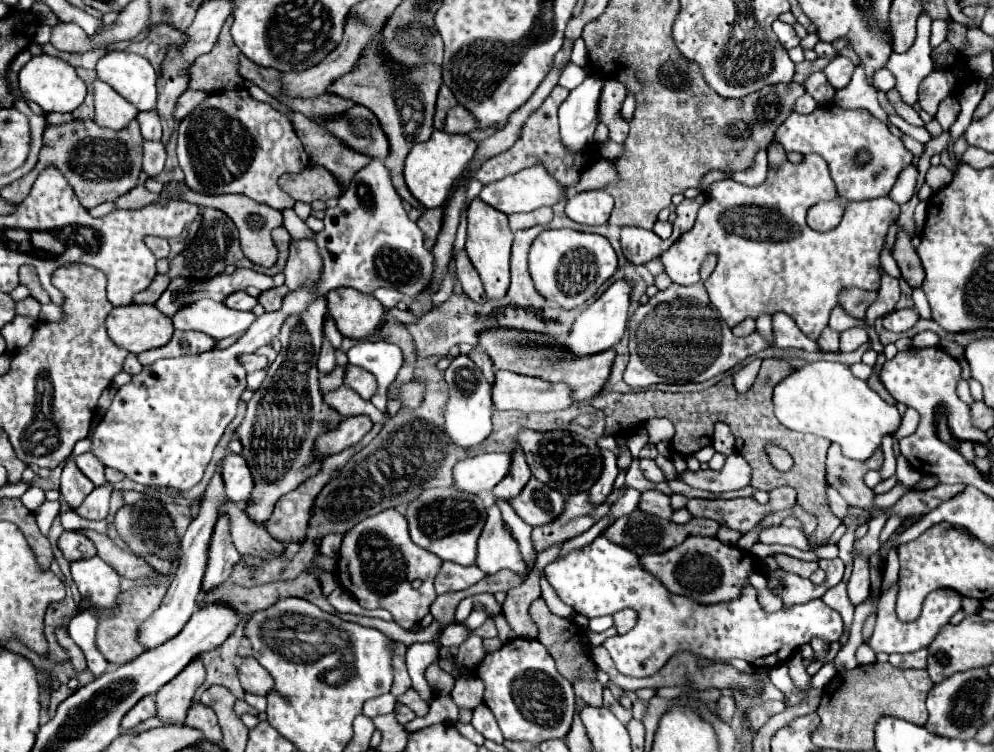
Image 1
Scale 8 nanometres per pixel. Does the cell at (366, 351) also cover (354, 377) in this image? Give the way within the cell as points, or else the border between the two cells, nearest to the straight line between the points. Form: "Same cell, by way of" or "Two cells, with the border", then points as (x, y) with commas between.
Two cells, with the border (349, 363), (354, 364), (356, 367), (364, 368), (364, 371), (369, 371), (373, 376), (376, 376), (378, 391), (376, 391), (376, 394), (370, 401)

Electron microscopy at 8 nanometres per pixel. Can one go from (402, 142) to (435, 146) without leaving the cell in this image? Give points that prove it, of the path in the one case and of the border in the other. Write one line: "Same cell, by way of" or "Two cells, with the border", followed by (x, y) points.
Two cells, with the border (427, 210), (411, 194), (405, 182), (404, 163), (411, 148), (415, 144), (429, 140), (434, 129)

